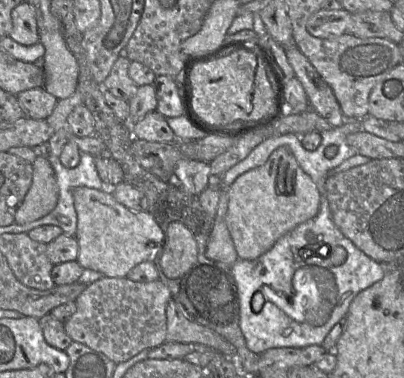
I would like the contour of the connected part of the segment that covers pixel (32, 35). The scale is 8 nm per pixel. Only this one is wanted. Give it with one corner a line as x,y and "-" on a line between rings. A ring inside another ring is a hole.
29,3
18,4
11,12
12,30
9,37
24,46
31,46
39,42
39,28
35,9

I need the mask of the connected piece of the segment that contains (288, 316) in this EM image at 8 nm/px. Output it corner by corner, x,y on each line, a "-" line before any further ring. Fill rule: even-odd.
303,225
282,236
257,259
238,259
231,266
239,300
239,326
248,349
256,354
271,348
322,345
334,325
344,320
357,294
385,275
386,264
371,259
354,244
339,245
346,250
346,259
339,265
322,258
329,254
327,245
311,244
310,249
302,249

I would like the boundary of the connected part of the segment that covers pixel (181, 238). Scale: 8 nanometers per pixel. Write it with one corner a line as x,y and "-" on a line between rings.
172,222
165,230
165,239
157,251
157,268
168,277
184,275
200,255
192,232
180,222

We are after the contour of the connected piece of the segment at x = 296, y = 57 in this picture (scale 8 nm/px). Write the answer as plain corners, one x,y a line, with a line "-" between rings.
284,47
284,49
295,77
306,92
310,109
325,118
333,127
346,123
348,120
343,115
333,90
309,60
297,47

